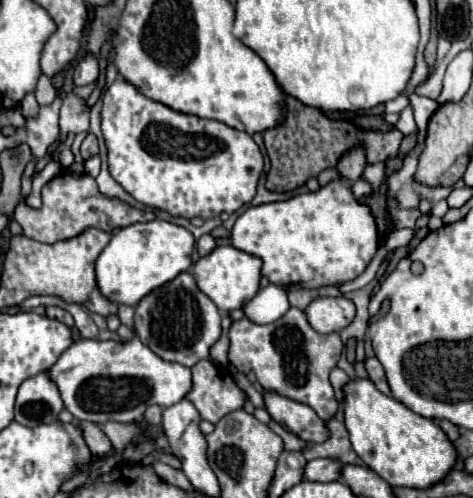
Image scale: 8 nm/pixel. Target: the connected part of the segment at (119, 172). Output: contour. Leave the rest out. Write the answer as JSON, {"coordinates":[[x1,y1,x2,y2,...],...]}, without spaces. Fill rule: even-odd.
{"coordinates":[[121,77,115,79,103,95,101,131,107,145,111,177,145,207,167,211,173,217,213,219,221,213,235,213,255,197,257,181,263,171,263,155,251,135,219,121,177,113,163,103,147,99]]}

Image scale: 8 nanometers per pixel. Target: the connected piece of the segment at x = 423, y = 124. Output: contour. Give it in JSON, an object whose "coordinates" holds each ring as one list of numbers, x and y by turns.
{"coordinates":[[411,95,411,107,415,111,415,121,417,121,417,144,424,144,425,133,427,133,427,123,429,123,429,117,433,115,433,111,437,109,437,101,433,99,425,99,425,97,419,97,419,95]]}

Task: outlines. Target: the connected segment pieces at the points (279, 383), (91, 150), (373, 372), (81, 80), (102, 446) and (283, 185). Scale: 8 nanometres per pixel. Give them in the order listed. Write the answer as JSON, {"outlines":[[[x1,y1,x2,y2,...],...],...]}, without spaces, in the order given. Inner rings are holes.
{"outlines":[[[291,307,281,319,267,325,257,325,243,317,231,323,229,329,229,363,241,373,255,373,263,391,273,391,277,395,289,397,293,401,305,403,323,419,329,421,337,409,339,401,329,383,329,371,337,365,343,351,339,333,321,335,309,327,305,313]],[[87,135,85,141,81,143,81,157,83,157,83,159,89,159,89,157,93,157,93,155,97,155,97,153,99,153,99,149,97,149,97,139,95,139,93,135]],[[369,357,369,359,365,359,365,369,367,369,371,381,377,385,377,389,379,389,381,393,389,395,389,385,387,385,387,379,385,379,385,373,383,373,381,363,379,363,375,357]],[[87,53,73,69,73,85,75,87,83,87,83,85,89,85,97,79,99,75,99,65,97,65,97,59,95,55]],[[79,421,81,429,83,429,83,437,89,445,89,449,93,451,93,455,107,455,111,451,111,443,109,439,105,437,105,433,95,425,95,423,89,423,89,421]],[[285,97,287,115,285,121,273,129,263,131,265,149,271,161,271,169,267,173,265,187,269,191,293,191,303,185,309,177,317,177,323,169,335,167,341,153,351,149,353,145,363,145,367,151,367,163,385,161,387,157,397,153,397,129,389,133,373,133,359,131,349,121,331,121,319,109,303,105,295,97]]]}

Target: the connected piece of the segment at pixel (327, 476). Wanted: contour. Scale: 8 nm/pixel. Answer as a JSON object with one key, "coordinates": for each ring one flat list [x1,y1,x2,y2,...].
{"coordinates":[[313,459,305,465,305,481,337,481,341,477,341,461,333,459]]}

